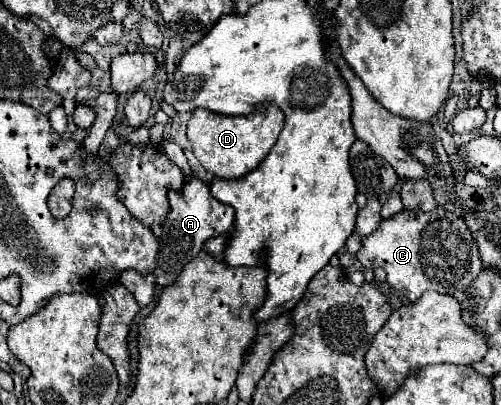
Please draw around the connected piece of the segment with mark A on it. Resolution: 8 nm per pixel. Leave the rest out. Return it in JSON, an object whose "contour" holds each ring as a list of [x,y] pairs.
{"contour":[[[196,175],[184,181],[182,191],[168,191],[170,201],[170,213],[162,221],[162,235],[158,239],[160,251],[156,255],[156,283],[160,287],[166,287],[168,283],[174,283],[176,275],[182,271],[184,263],[188,263],[190,257],[194,257],[194,249],[202,249],[204,241],[210,237],[226,235],[234,227],[234,211],[230,205],[224,205],[216,201],[210,195],[210,185]]]}

